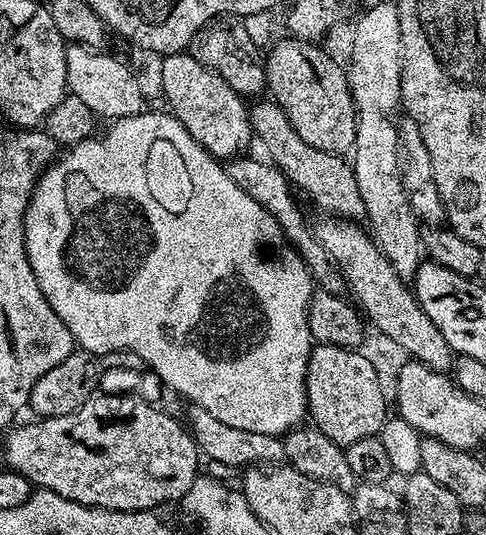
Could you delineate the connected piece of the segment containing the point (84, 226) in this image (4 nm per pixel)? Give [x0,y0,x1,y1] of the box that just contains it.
[24,111,314,437]

